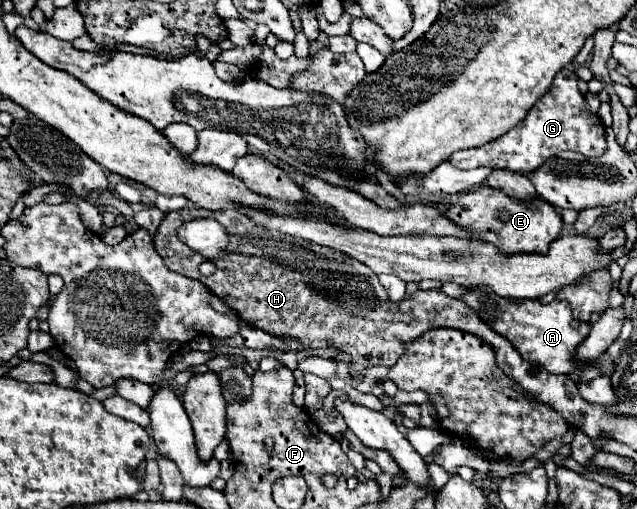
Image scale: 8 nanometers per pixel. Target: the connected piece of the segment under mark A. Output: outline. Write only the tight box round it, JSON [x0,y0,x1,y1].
[462,288,590,374]

